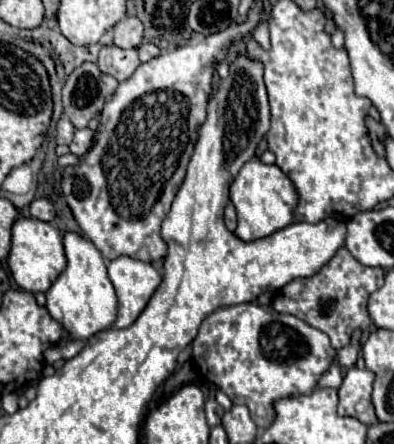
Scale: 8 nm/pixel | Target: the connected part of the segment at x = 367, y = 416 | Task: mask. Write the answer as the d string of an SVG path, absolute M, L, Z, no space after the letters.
M358 367L348 369L338 389L340 395L338 415L356 417L364 425L374 425L378 419L370 399L372 383L374 383L374 373L370 369L358 369Z

